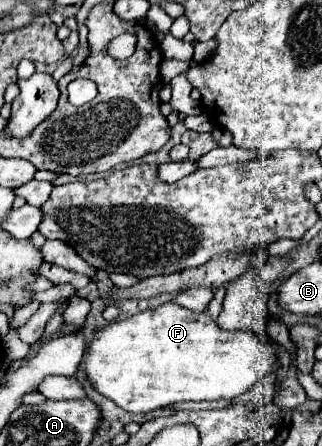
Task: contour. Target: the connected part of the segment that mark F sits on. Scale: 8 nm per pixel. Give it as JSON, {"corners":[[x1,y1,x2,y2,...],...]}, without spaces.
{"corners":[[169,301,123,321,113,321,103,329,95,329,89,345,89,357,81,363,81,367,97,393,115,401,121,409,139,415,179,401,233,399,249,391,265,373,269,373,275,361,275,349,259,337,249,335,249,331,221,331,215,319,211,319,205,311,195,313,175,301]]}

